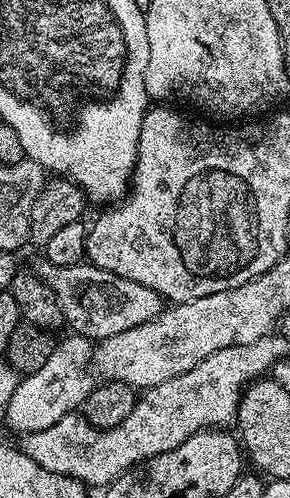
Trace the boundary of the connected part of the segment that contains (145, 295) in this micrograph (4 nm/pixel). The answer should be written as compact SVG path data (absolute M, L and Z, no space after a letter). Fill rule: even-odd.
M39 256L29 263L29 269L41 281L49 284L53 296L57 296L57 304L63 313L63 322L71 325L70 329L82 338L102 340L109 336L117 336L117 332L129 332L129 328L137 328L137 324L154 322L155 317L163 313L165 309L164 299L153 288L137 280L125 280L114 274L112 270L102 270L86 260L77 264L53 264L53 260Z

